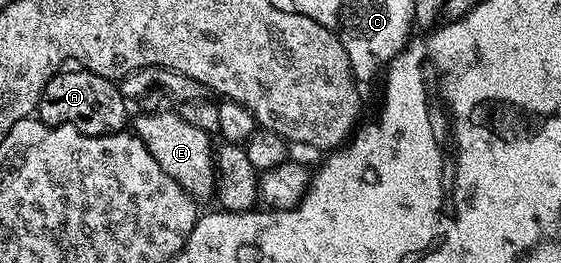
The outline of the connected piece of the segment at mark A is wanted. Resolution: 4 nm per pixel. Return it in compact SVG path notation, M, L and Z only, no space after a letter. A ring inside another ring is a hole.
M62 69L51 77L51 81L47 81L41 94L41 104L36 110L41 122L48 127L74 127L84 135L116 135L124 132L130 115L125 108L127 100L121 95L120 86L94 71L69 70Z

